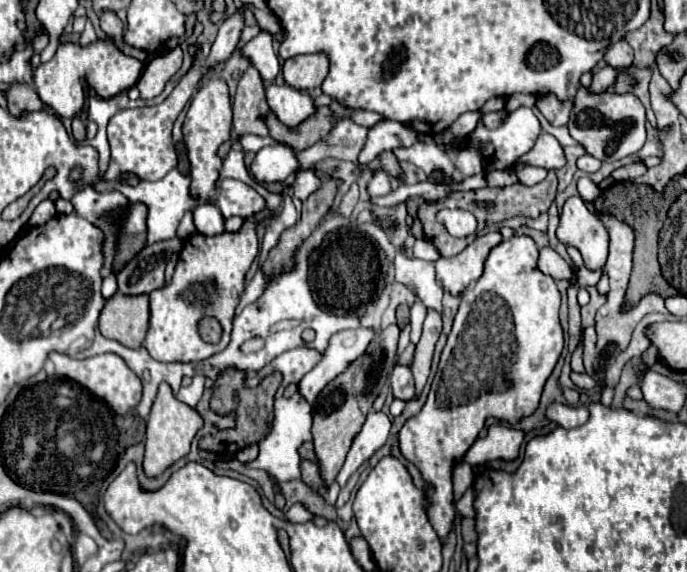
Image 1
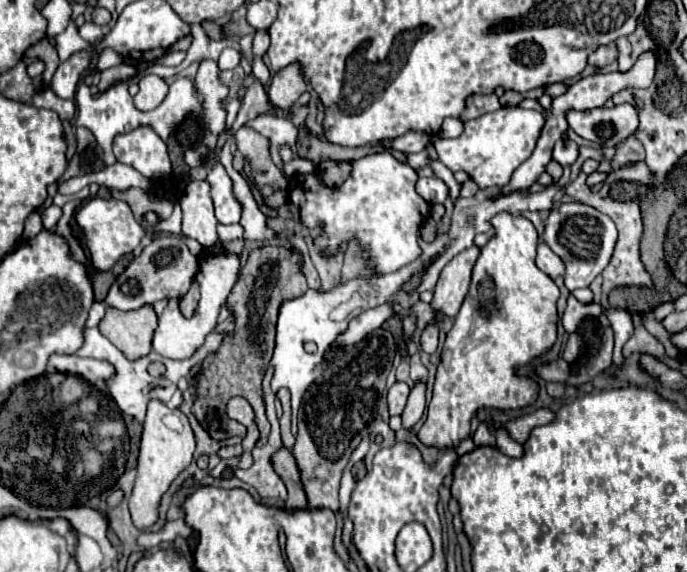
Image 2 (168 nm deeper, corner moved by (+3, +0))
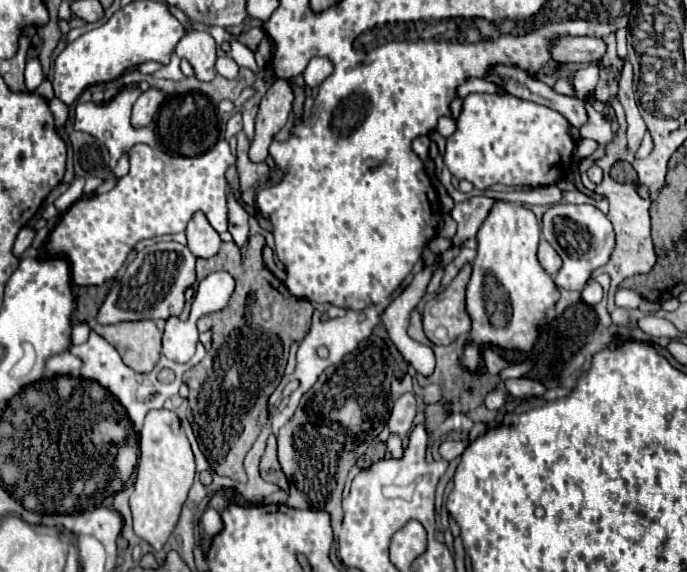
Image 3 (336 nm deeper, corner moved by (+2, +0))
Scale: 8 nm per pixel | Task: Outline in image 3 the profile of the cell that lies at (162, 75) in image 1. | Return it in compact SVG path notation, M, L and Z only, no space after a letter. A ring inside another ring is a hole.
M159 89L143 91L133 105L131 125L139 129L139 127L147 127L149 123L153 123L153 117L157 115L157 109L161 107L161 101L165 101L163 91L159 91Z

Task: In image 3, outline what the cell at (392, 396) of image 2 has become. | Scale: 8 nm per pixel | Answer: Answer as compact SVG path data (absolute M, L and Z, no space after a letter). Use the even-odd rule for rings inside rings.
M405 393L401 395L395 405L393 405L393 411L391 411L391 417L387 421L387 427L391 433L399 435L401 439L407 439L411 429L415 427L413 419L415 419L415 397L411 393Z

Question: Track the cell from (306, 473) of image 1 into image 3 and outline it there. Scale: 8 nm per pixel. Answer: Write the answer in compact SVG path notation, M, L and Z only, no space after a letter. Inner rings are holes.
M269 435L267 439L267 449L261 457L261 477L269 483L275 483L279 485L283 491L289 489L289 483L287 483L287 477L281 473L281 465L277 461L277 441L275 441L275 435Z

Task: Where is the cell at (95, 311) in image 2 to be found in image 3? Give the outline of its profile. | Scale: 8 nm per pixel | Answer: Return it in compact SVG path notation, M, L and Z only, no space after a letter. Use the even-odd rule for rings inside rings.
M79 323L79 325L73 325L73 331L71 331L71 345L79 345L79 343L85 343L87 337L89 337L89 325L87 323Z

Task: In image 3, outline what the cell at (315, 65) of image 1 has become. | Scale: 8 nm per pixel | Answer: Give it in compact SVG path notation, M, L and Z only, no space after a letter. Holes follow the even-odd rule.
M277 79L259 103L259 111L255 117L255 137L249 147L249 159L253 163L265 161L269 157L269 145L273 137L283 129L289 119L293 103L293 91L289 81Z

